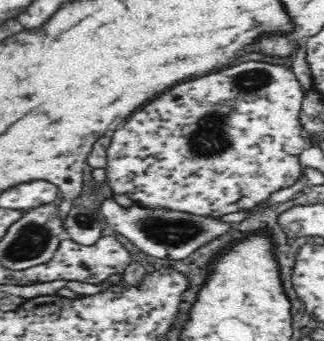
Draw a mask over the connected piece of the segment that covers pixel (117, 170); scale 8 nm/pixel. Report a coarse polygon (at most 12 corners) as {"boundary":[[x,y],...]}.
{"boundary":[[291,67],[177,84],[107,148],[135,206],[215,218],[301,176]]}

